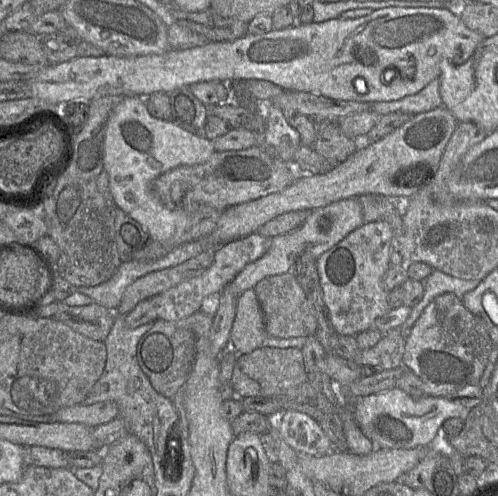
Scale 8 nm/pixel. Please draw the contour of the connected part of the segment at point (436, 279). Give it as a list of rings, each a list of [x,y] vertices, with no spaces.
[[[434,270],[427,279],[424,280],[424,295],[419,303],[412,307],[411,313],[402,325],[405,329],[412,329],[424,309],[438,295],[451,292],[460,300],[463,296],[475,289],[481,280],[465,280],[453,277],[440,270]]]

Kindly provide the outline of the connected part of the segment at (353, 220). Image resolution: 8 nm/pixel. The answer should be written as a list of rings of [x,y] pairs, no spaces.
[[[357,197],[339,200],[311,211],[305,222],[294,231],[272,237],[268,251],[258,260],[246,265],[231,282],[232,291],[238,297],[244,291],[254,288],[260,280],[268,276],[293,271],[293,265],[298,254],[309,251],[314,257],[318,258],[364,223],[361,202]]]

